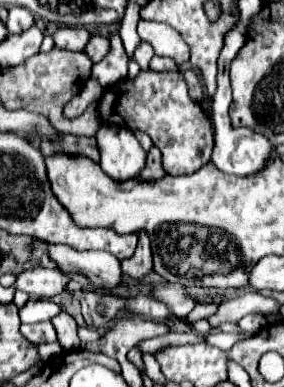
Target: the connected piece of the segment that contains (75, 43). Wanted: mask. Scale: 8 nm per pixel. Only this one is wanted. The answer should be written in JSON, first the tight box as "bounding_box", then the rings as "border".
{"bounding_box":[51,27,91,51],"border":[[[63,27],[63,29],[57,29],[51,37],[55,41],[55,47],[65,47],[69,51],[81,51],[87,45],[91,35],[89,35],[87,29],[69,29],[69,27]]]}

